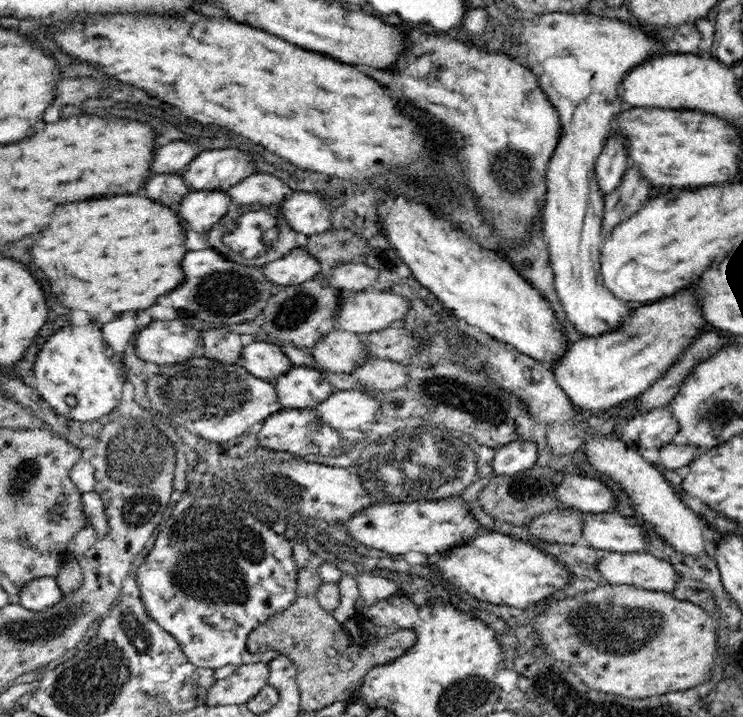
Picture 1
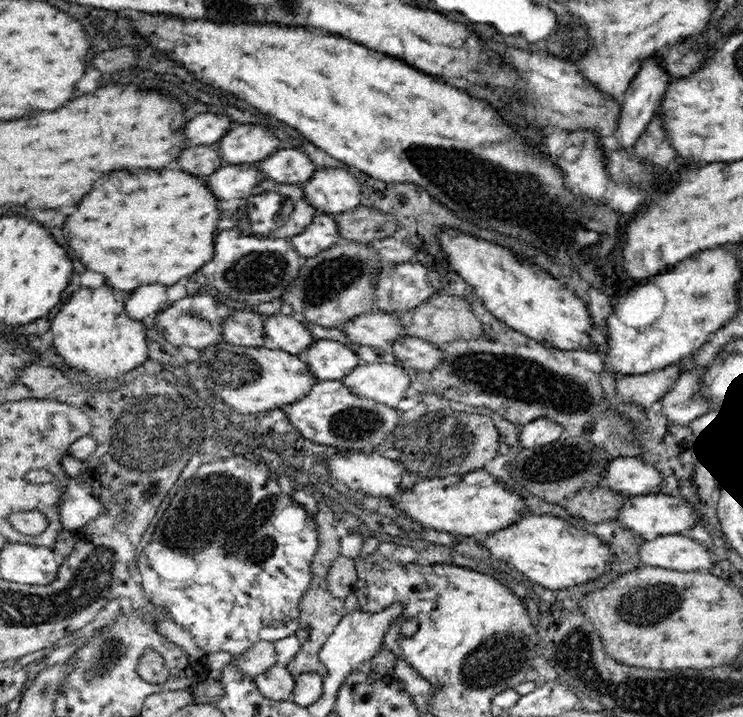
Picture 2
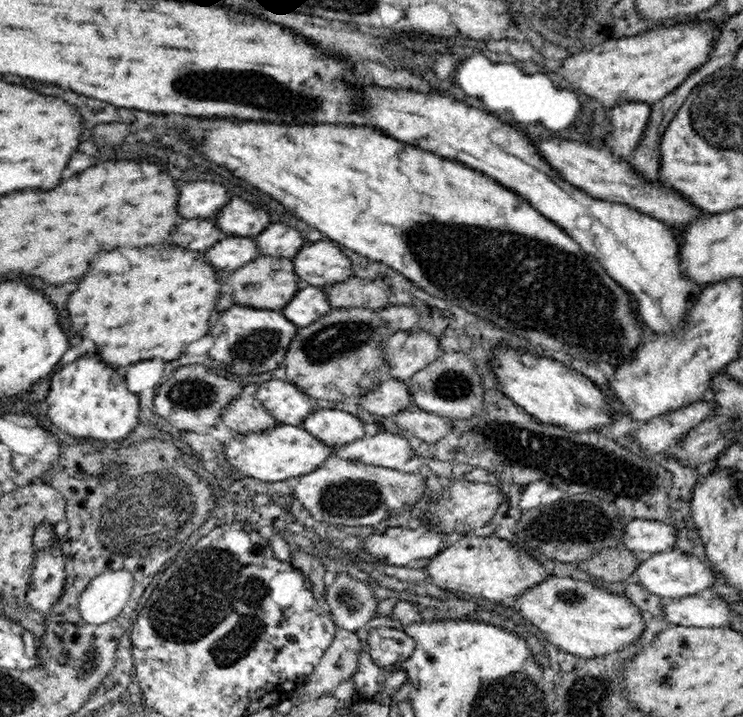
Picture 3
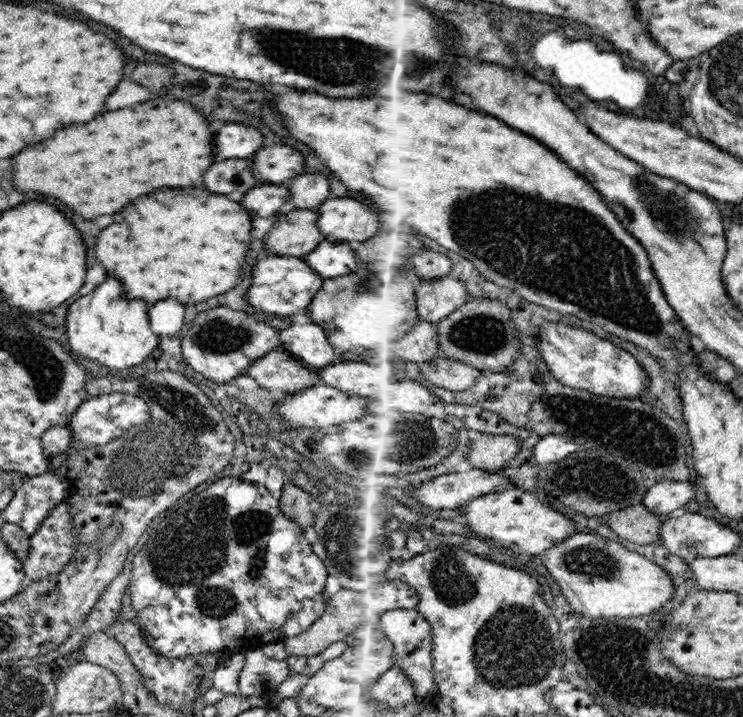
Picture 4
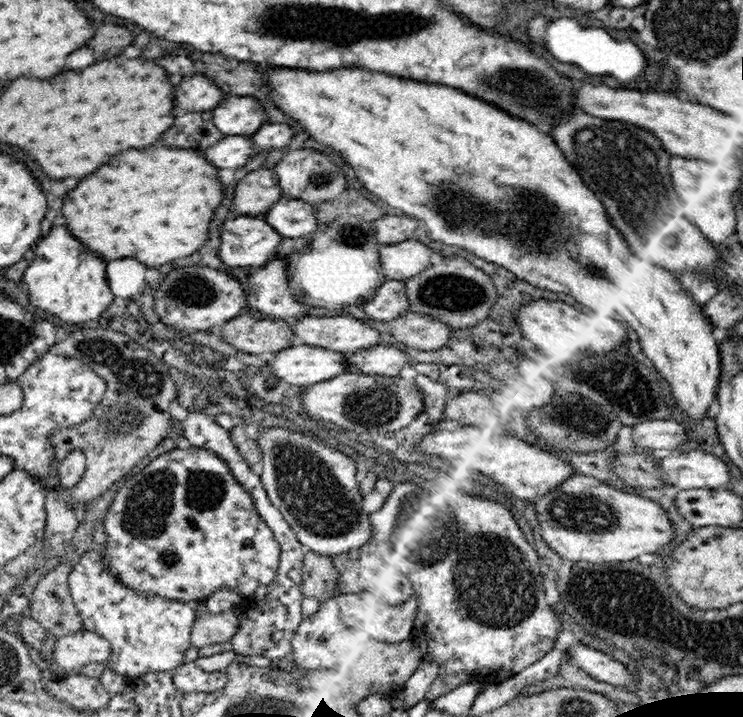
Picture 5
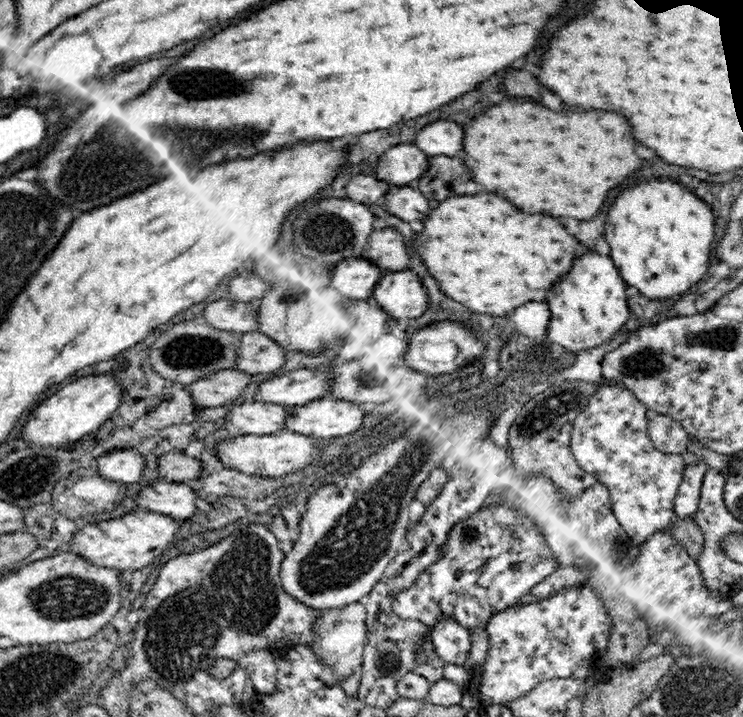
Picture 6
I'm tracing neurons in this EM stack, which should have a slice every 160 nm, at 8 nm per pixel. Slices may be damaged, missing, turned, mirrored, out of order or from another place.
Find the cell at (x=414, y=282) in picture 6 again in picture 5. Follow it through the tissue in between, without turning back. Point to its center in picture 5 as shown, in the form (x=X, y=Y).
(x=250, y=241)

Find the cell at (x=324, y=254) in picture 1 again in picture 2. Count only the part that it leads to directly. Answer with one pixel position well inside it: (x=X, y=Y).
(x=365, y=225)

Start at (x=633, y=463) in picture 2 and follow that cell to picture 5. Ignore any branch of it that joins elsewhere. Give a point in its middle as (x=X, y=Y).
(x=656, y=435)

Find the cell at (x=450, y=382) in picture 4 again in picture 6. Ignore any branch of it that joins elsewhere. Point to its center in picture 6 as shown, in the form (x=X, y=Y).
(x=220, y=388)

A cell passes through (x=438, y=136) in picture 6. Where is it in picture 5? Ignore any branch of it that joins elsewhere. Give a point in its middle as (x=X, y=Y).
(x=194, y=95)

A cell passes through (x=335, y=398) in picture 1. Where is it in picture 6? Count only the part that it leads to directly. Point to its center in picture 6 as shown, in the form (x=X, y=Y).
(x=254, y=417)

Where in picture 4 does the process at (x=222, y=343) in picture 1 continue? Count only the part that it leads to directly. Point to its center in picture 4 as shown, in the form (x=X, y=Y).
(x=277, y=371)

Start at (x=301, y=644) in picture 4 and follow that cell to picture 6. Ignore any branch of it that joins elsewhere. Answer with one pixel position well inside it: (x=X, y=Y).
(x=339, y=636)

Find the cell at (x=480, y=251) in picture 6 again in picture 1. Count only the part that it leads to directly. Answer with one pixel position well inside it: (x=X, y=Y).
(x=116, y=255)

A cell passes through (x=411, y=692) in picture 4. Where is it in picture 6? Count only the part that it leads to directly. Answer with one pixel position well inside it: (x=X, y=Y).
(x=259, y=665)

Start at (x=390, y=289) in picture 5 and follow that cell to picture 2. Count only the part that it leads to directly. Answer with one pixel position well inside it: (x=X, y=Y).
(x=376, y=330)

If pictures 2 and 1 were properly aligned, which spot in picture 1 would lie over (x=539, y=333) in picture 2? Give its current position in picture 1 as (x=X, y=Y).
(x=529, y=355)

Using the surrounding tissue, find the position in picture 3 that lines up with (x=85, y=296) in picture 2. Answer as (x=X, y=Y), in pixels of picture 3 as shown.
(x=67, y=381)

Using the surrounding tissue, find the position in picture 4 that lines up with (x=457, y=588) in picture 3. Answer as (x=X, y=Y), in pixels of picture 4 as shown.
(x=455, y=538)

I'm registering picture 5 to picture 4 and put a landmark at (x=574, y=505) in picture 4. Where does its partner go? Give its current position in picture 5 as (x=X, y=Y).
(x=540, y=449)

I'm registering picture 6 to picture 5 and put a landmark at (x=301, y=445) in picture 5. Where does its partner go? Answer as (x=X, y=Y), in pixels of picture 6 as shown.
(x=365, y=496)

